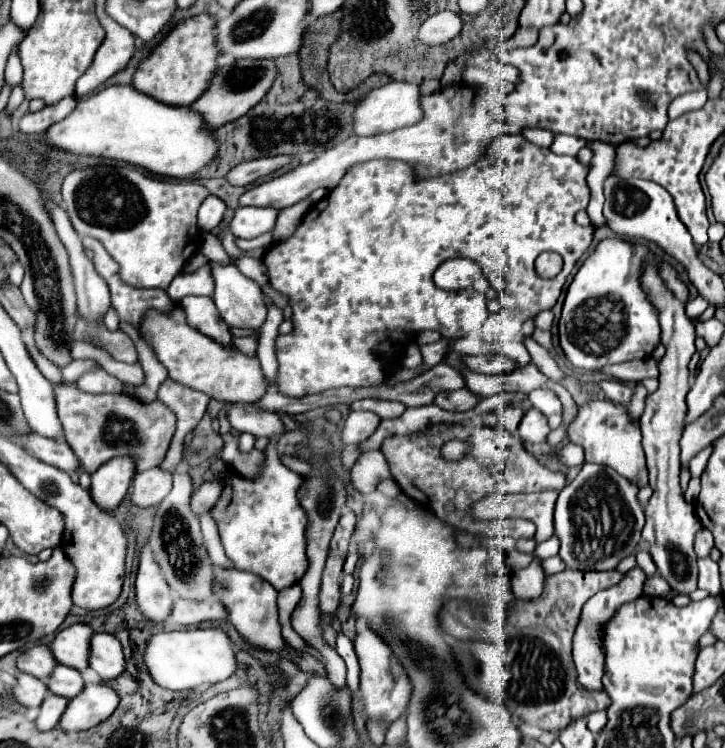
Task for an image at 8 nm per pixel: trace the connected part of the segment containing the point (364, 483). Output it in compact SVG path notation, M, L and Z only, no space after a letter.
M381 450L363 452L351 470L351 482L361 494L373 492L377 484L387 478L391 478L391 472Z

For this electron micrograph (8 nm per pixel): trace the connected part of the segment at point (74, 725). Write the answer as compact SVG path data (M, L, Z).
M87 684L81 694L69 700L59 726L65 732L89 730L107 720L119 704L117 692L107 684Z

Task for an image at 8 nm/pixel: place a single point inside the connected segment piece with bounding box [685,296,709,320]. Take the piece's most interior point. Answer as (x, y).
(695, 307)

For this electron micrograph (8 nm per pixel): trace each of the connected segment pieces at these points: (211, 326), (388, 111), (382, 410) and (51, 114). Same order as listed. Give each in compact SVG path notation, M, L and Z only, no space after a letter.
M185 296L181 300L181 306L187 314L187 322L203 332L205 336L211 336L213 340L219 340L221 344L231 344L229 326L219 316L215 304L207 296Z
M391 82L387 86L375 88L367 94L365 100L357 102L355 110L355 134L357 136L371 136L379 132L391 132L397 128L405 128L417 124L423 118L421 110L421 92L417 84L409 82Z
M377 398L355 400L351 404L351 410L369 410L369 412L375 412L379 418L399 418L405 412L403 404L391 402L391 400L377 400Z
M69 96L69 98L63 98L61 102L57 102L53 106L45 106L39 112L29 112L21 118L19 130L23 134L43 134L49 126L53 126L55 122L69 116L75 106L77 106L77 100L73 96Z

